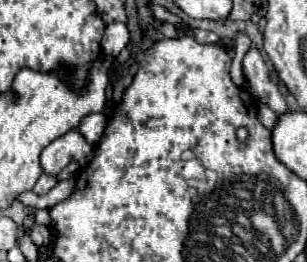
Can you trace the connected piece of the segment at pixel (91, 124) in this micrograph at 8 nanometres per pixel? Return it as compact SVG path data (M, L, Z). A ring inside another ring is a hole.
M90 114L86 118L82 118L78 130L82 132L84 138L87 138L87 142L92 146L96 146L99 142L104 128L106 128L106 116L104 114Z

